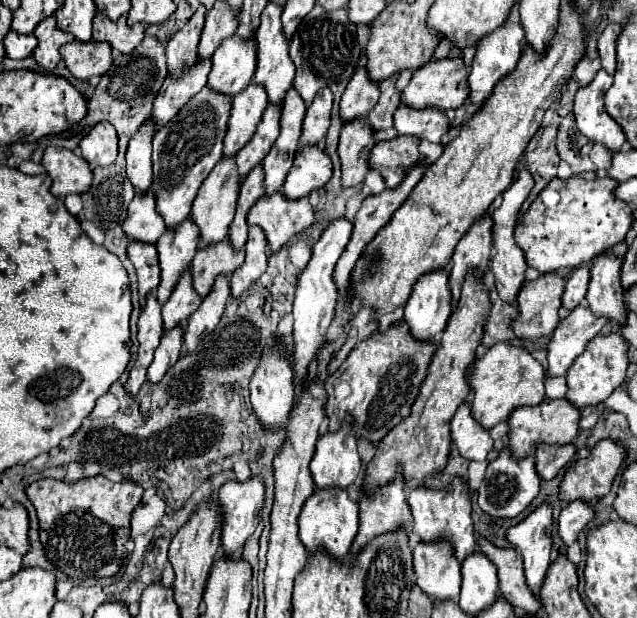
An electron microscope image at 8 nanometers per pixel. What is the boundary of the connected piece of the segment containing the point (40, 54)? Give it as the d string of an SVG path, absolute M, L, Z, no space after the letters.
M52 16L44 18L36 26L34 36L38 38L38 46L34 48L34 60L46 70L56 68L56 64L60 62L60 52L58 52L60 46L64 46L64 44L74 40L74 36L70 32L62 32L56 26L56 20Z

